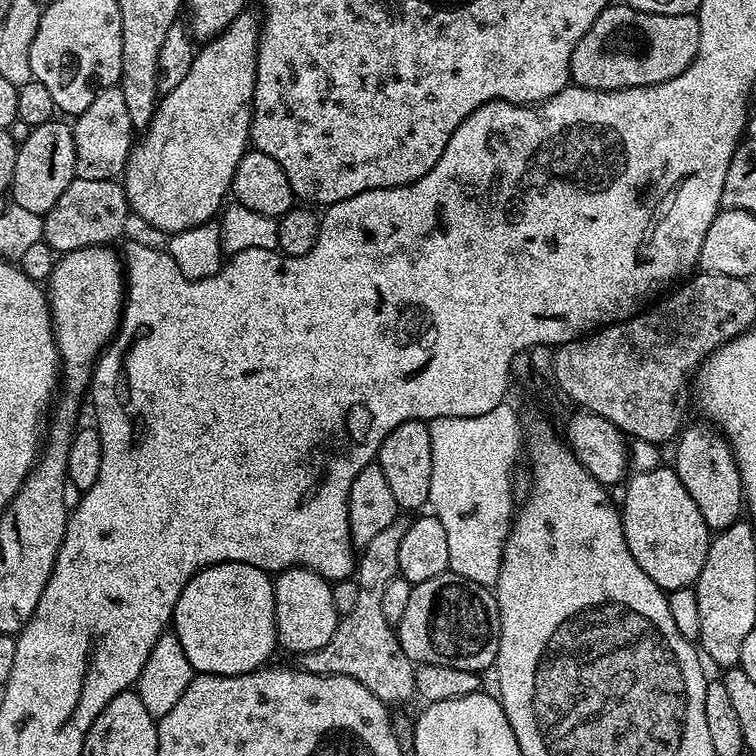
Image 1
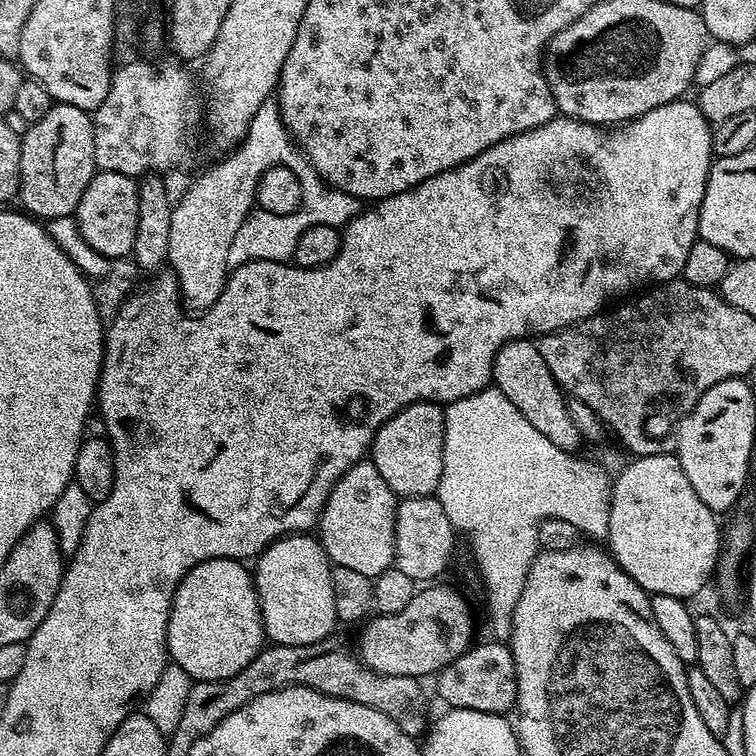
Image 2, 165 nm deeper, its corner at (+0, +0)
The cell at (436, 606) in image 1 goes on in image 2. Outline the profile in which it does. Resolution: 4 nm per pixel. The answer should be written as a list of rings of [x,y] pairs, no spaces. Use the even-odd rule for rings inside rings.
[[[436,582],[431,586],[421,587],[414,594],[414,598],[410,598],[410,603],[403,610],[398,610],[398,614],[373,615],[359,629],[361,632],[358,655],[367,668],[387,676],[425,678],[424,676],[429,675],[428,677],[431,677],[450,662],[454,662],[454,658],[461,656],[467,648],[472,647],[474,643],[472,631],[476,628],[475,622],[472,621],[472,608],[468,605],[467,598],[458,589],[440,583],[444,582]]]

